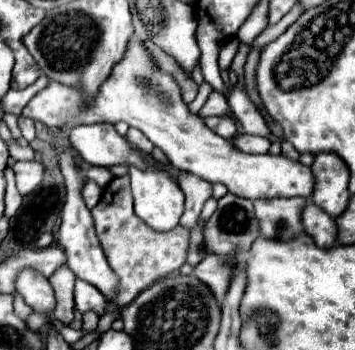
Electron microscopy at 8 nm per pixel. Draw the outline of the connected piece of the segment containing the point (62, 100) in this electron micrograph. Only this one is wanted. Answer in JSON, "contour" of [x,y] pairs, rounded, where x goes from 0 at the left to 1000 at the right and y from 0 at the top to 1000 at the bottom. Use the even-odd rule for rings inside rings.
{"contour":[[[366,111],[349,169],[321,186],[315,214],[282,249],[270,289],[242,294],[237,266],[220,249],[169,243],[141,231],[113,266],[101,266],[62,329],[90,346],[113,346],[130,363],[214,363],[231,351],[332,351],[349,346],[361,363],[400,374],[439,420],[451,420],[479,466],[507,489],[535,489],[592,523],[625,523],[648,551],[687,569],[766,569],[766,563],[862,563],[873,569],[885,540],[885,494],[845,460],[823,460],[789,443],[704,443],[659,420],[648,397],[631,397],[592,374],[563,329],[541,329],[530,300],[513,289],[496,231],[456,209],[411,134],[389,111]]]}

